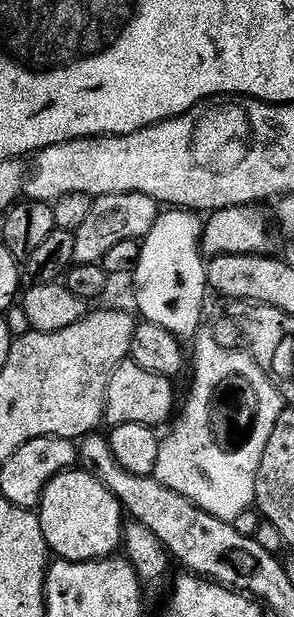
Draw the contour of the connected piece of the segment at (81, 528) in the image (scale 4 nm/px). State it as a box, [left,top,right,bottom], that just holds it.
[38,467,126,561]

